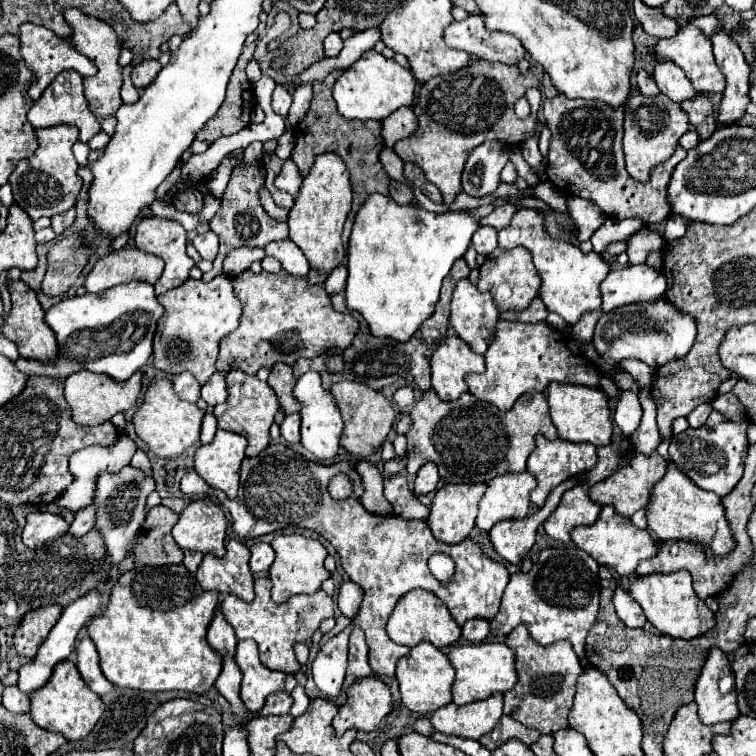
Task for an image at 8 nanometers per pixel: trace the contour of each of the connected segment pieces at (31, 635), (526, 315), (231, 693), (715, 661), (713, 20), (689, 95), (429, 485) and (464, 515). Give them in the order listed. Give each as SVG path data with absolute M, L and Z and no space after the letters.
M45 605L35 611L29 611L21 619L13 635L13 647L17 649L17 653L27 659L33 659L37 655L39 645L47 639L49 631L57 623L61 611L63 609L59 605Z
M535 297L531 301L531 305L523 311L501 311L501 319L523 321L523 323L541 323L541 321L547 319L547 315L549 315L549 311L545 309L545 305L539 297Z
M227 657L223 661L223 671L219 675L219 679L215 681L215 687L219 689L219 693L231 703L233 711L237 717L245 717L247 709L243 707L241 699L239 699L239 685L241 685L241 671L235 663L235 659Z
M711 647L707 655L707 663L703 665L703 671L695 683L695 703L699 711L699 719L705 725L721 723L721 721L733 721L737 711L737 695L723 695L717 687L717 681L723 673L723 667L727 667L729 661L725 653L717 647Z
M711 15L711 17L699 17L699 19L693 19L691 23L697 25L699 29L703 29L709 39L721 29L721 23L719 23L719 19L715 15Z
M671 61L657 63L653 77L655 77L655 83L657 83L659 91L675 103L683 103L683 101L693 99L697 95L697 91L691 87L691 81L683 73L683 69L679 69Z
M427 463L417 473L417 479L415 479L415 485L413 485L413 493L419 497L419 495L427 495L427 493L435 491L437 481L439 481L437 467L433 463Z
M463 483L437 489L431 515L427 519L429 529L439 541L461 543L475 527L477 505L485 493L485 483Z

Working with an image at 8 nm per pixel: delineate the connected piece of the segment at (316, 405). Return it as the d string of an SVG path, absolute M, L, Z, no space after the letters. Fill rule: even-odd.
M317 371L303 373L293 389L293 397L301 403L299 415L301 415L301 445L311 451L317 459L331 459L335 457L339 449L339 437L343 431L343 419L339 413L339 407L329 391L321 387L321 377Z

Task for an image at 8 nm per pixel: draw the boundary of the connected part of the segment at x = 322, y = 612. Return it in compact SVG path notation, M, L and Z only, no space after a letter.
M261 577L255 581L255 599L251 603L245 603L237 595L225 595L221 601L221 613L235 629L237 639L253 639L257 643L259 657L265 667L283 673L295 673L301 669L301 665L295 659L293 645L299 641L309 641L319 623L327 617L333 617L333 599L319 589L313 595L295 595L277 605L271 601L271 579Z

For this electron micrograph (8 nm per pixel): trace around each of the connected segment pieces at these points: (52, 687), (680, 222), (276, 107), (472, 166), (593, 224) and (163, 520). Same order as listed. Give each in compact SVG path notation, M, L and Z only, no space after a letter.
M63 661L59 665L55 665L55 671L51 675L51 681L47 681L47 687L39 687L39 691L35 691L35 695L31 695L31 719L39 725L39 727L47 727L47 731L53 733L61 733L65 739L69 741L77 741L87 737L95 723L99 721L99 717L103 715L105 705L101 701L99 695L95 695L81 679L79 671L75 669L73 661Z
M671 215L667 217L667 223L665 223L665 233L663 233L663 239L667 241L673 241L673 239L681 239L687 231L687 219L679 217L679 215Z
M277 85L273 91L273 111L281 117L287 117L289 107L291 107L291 93L287 91L287 87Z
M491 141L479 145L465 163L465 171L461 179L463 191L473 197L493 195L501 183L499 173L507 161L509 161L509 153L503 147L503 143Z
M569 197L567 205L575 225L579 227L579 241L587 241L607 219L607 215L603 215L603 211L597 213L597 205L587 199Z
M165 505L151 507L143 523L143 531L137 535L135 559L143 565L177 565L183 561L183 551L171 537L171 529L177 523L177 513Z

